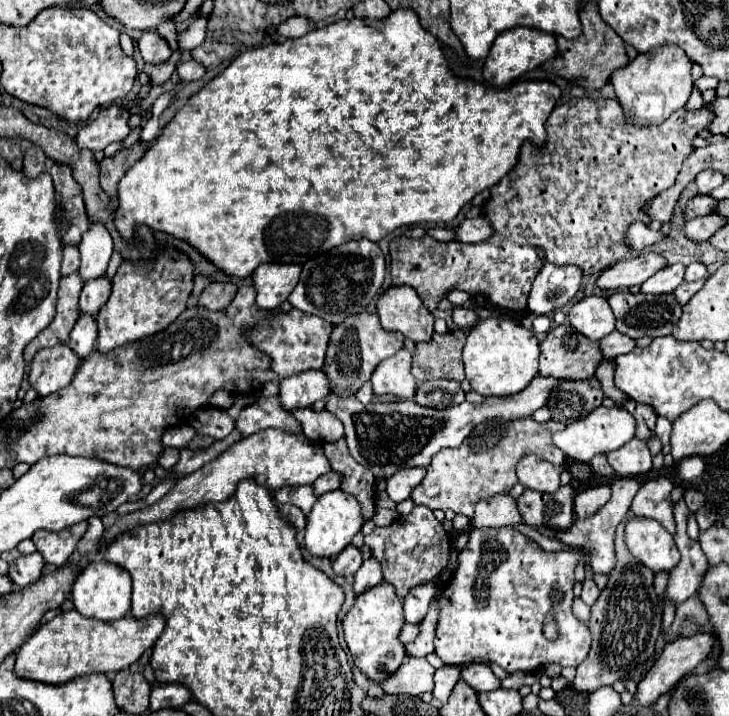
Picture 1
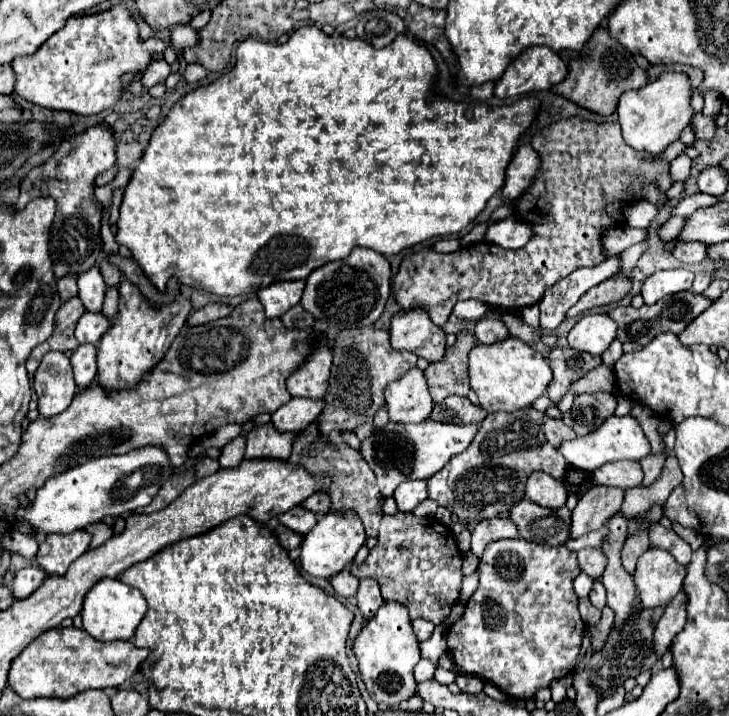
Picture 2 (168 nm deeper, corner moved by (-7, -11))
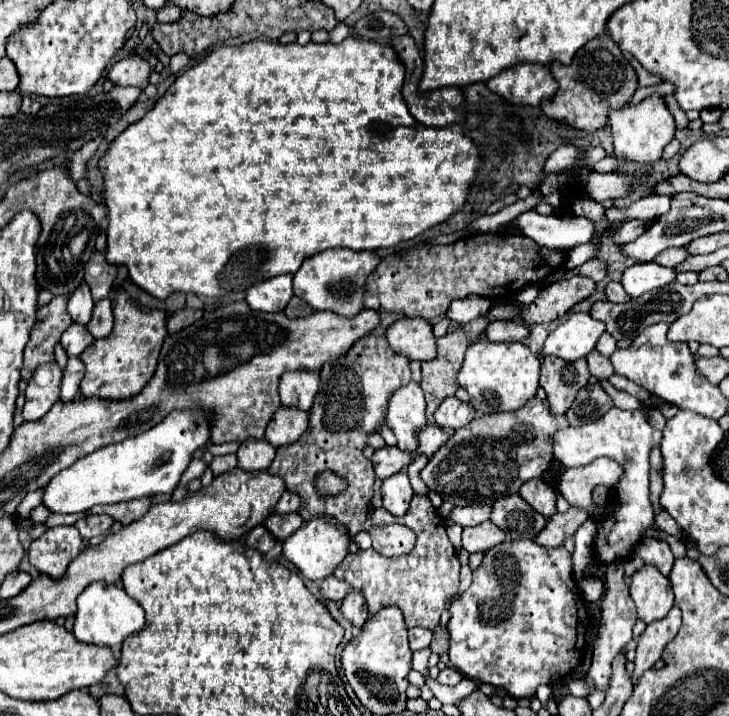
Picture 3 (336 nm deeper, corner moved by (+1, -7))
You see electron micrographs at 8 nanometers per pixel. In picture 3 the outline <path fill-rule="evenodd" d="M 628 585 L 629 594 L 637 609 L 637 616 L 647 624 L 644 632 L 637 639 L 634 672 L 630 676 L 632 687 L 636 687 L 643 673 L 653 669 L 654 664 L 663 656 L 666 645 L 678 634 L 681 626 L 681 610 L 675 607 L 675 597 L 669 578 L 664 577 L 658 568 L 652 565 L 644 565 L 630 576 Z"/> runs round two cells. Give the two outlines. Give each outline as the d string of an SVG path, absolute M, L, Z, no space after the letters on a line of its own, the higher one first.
M644 565L628 578L629 594L634 600L639 620L646 624L662 620L675 607L670 580L658 568Z
M673 607L662 620L647 624L637 639L634 672L630 676L632 687L636 687L643 673L653 669L661 659L666 645L674 640L681 626L681 610Z

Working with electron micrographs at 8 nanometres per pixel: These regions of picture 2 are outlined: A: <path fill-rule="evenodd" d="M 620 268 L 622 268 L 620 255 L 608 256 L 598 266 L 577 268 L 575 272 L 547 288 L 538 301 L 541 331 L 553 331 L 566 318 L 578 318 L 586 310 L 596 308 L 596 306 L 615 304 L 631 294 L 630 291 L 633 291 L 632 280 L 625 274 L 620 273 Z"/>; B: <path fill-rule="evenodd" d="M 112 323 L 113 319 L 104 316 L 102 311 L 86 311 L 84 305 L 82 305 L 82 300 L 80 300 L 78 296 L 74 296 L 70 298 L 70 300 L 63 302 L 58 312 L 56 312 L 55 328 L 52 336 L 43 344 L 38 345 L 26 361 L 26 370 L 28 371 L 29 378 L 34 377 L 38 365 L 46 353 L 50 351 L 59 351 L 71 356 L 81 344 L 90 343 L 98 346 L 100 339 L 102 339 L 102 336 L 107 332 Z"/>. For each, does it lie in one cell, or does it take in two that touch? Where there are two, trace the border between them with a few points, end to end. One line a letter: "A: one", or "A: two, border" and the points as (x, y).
A: two, border (620, 273), (612, 275), (592, 286), (566, 312), (567, 317)
B: two, border (86, 311), (74, 325), (74, 335), (80, 344)

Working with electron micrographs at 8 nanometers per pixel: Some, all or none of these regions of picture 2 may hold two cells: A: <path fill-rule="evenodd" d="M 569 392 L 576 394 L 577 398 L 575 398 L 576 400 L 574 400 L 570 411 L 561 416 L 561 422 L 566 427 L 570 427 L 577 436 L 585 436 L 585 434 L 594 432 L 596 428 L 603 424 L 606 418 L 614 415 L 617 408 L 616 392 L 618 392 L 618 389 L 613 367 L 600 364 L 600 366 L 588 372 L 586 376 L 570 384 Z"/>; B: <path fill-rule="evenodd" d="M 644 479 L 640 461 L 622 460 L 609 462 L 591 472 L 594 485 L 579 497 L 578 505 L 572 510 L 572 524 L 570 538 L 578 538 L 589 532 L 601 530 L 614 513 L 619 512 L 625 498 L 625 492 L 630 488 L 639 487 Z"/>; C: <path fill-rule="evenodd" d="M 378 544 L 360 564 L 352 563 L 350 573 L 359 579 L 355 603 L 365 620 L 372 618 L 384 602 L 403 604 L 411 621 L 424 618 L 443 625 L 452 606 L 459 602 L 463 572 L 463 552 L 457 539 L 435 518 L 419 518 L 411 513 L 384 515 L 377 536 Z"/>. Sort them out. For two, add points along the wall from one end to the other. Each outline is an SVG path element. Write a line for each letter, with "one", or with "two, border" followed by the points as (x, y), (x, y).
A: two, border (615, 393), (597, 391), (581, 393), (577, 396)
B: two, border (594, 484), (622, 487), (625, 490)
C: two, border (359, 579), (372, 577), (379, 585), (380, 595), (385, 601)

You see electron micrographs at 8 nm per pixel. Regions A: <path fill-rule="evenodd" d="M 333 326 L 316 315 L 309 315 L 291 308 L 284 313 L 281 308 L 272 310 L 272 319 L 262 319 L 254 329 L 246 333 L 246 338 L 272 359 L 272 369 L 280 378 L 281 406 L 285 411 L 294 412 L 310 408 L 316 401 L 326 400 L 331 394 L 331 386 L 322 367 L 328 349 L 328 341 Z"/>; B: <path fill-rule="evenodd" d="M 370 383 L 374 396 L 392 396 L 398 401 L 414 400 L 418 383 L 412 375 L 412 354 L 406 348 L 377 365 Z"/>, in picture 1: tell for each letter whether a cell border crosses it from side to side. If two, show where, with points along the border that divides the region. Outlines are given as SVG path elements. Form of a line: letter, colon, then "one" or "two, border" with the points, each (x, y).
A: two, border (321, 370), (305, 370), (280, 380)
B: one

